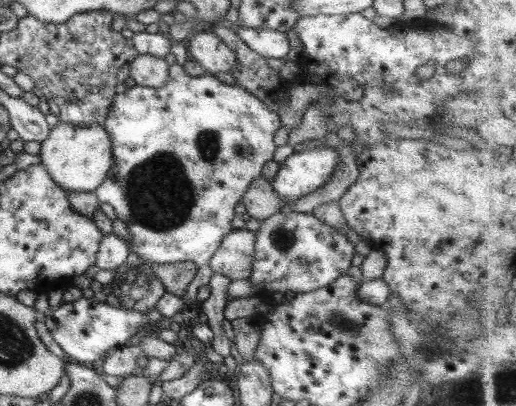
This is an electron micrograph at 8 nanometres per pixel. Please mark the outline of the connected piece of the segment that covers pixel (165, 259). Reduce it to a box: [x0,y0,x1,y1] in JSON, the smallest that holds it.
[93,63,280,307]

